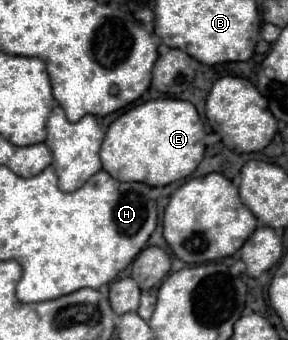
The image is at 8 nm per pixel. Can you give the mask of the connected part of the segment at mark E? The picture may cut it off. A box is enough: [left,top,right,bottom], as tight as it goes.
[101,98,205,186]

